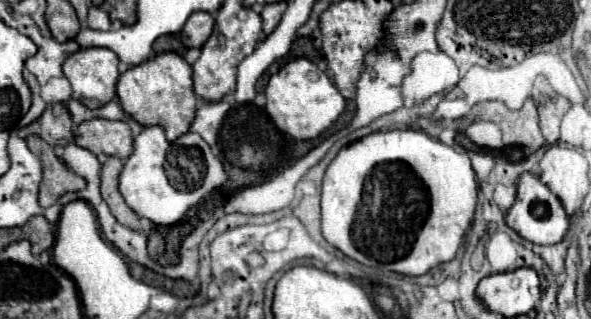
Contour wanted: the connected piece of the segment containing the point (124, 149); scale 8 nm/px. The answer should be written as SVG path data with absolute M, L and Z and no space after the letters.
M92 118L82 122L76 132L74 140L78 146L94 152L94 154L108 154L126 160L132 154L134 136L130 126L122 120L106 120L106 118Z

